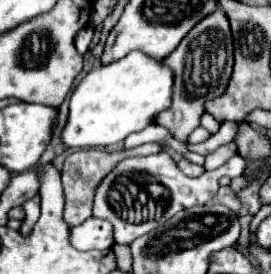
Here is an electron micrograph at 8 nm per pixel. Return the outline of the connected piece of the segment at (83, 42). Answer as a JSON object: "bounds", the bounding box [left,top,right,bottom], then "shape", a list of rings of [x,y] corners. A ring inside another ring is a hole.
{"bounds":[75,27,93,55],"shape":[[[83,27],[83,29],[77,33],[77,37],[75,37],[75,47],[77,47],[77,51],[79,51],[81,55],[89,49],[91,37],[93,37],[93,27]]]}

